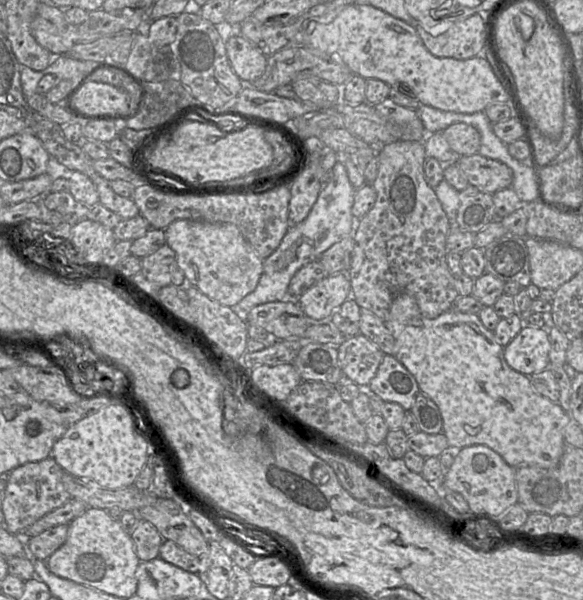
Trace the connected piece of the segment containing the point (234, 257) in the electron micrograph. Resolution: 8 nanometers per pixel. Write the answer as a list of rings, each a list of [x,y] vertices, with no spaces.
[[[177,219],[165,229],[166,244],[176,253],[176,260],[186,277],[186,283],[197,287],[203,294],[221,305],[232,307],[251,293],[263,272],[263,259],[232,223]]]

